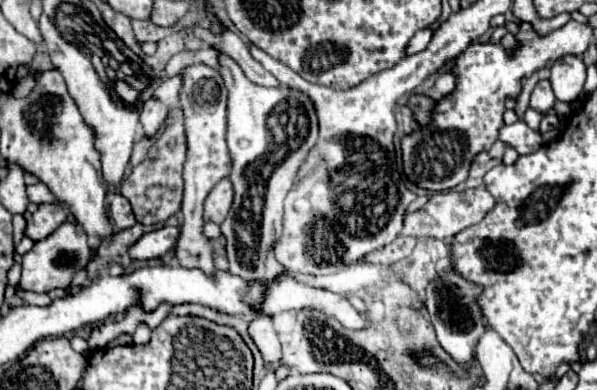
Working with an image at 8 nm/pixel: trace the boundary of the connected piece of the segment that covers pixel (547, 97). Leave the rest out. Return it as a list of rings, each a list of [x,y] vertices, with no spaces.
[[[541,80],[537,82],[535,90],[531,92],[531,102],[529,106],[537,112],[549,112],[553,106],[555,106],[555,96],[553,96],[553,90],[551,90],[551,84],[547,80]]]

